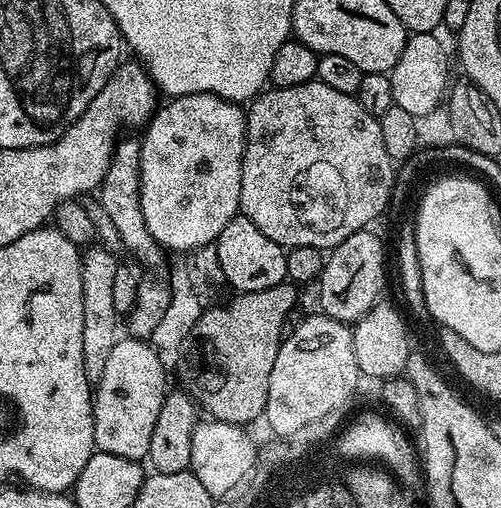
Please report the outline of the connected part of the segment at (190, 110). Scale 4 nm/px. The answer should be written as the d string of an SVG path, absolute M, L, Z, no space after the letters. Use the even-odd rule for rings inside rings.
M192 93L191 95L175 95L166 104L159 106L154 114L150 116L149 123L145 124L144 132L146 136L141 136L142 152L140 153L140 209L144 213L144 225L148 225L148 233L152 233L152 237L156 242L170 253L189 253L198 250L199 247L209 247L217 240L218 235L224 229L224 225L228 225L228 221L232 221L235 215L240 211L240 177L242 176L242 158L244 157L244 149L246 148L246 111L237 103L229 103L226 99L216 97L212 93Z

